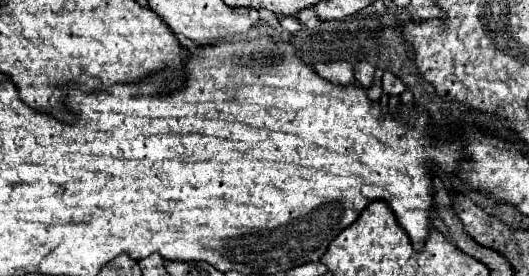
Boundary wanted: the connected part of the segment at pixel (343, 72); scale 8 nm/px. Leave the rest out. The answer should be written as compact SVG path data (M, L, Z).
M333 62L333 64L317 64L317 74L329 82L339 82L341 86L349 86L355 82L355 72L351 64Z

